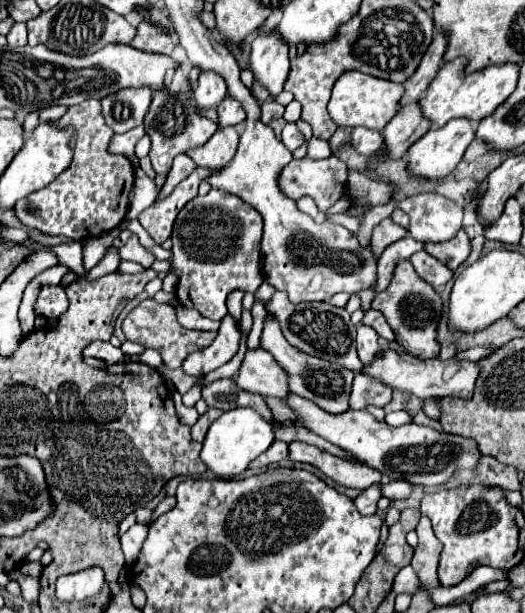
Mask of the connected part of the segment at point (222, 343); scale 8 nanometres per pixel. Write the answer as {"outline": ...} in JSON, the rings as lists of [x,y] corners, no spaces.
{"outline":[[[228,313],[220,321],[220,329],[218,329],[214,343],[210,347],[186,357],[186,361],[182,363],[182,371],[188,375],[208,373],[208,371],[220,367],[222,363],[228,363],[236,355],[238,345],[240,345],[240,329],[238,329],[236,319]]]}

